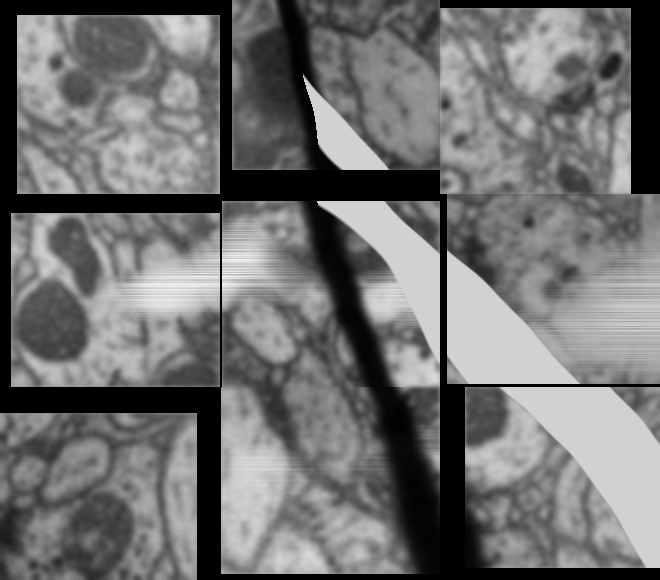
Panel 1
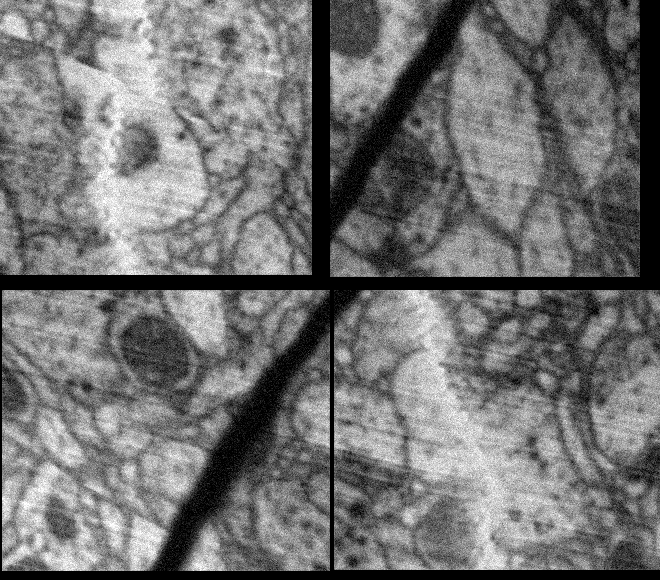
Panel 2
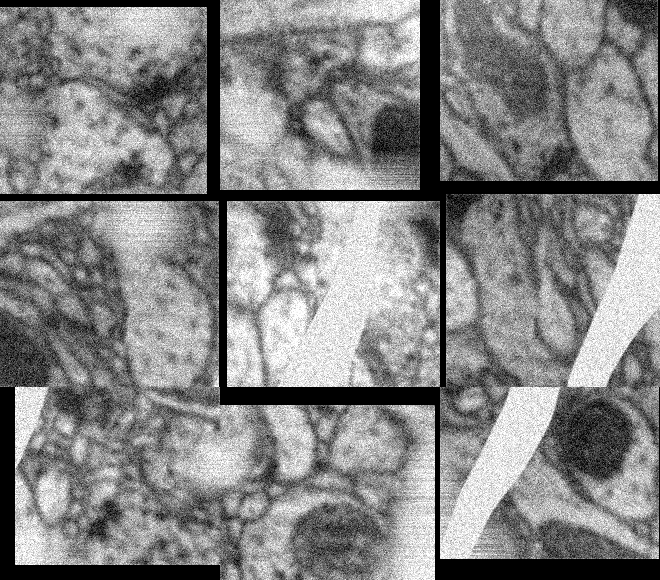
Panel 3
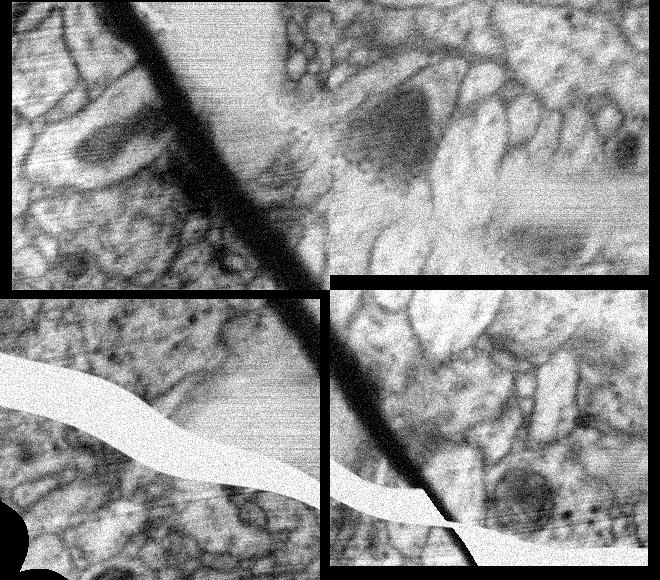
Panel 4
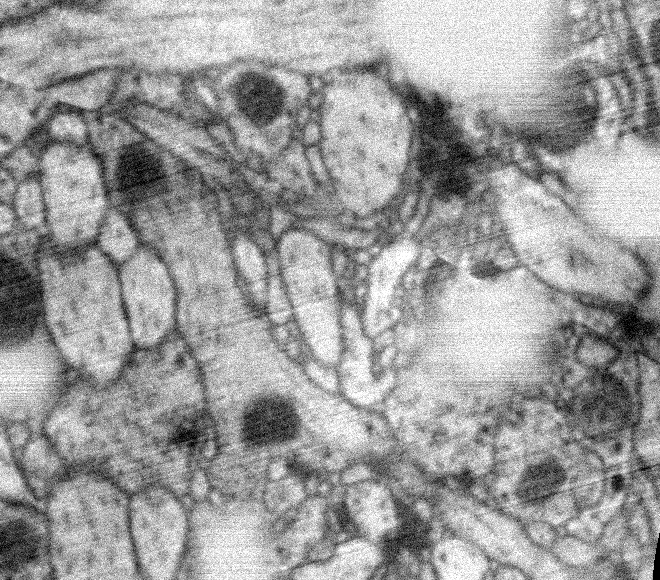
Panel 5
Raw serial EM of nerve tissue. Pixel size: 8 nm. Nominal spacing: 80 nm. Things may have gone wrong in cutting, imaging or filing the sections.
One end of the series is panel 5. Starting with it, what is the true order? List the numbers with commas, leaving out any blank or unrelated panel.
5, 4, 3, 2, 1

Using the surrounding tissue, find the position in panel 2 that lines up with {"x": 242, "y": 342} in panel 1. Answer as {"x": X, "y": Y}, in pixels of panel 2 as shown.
{"x": 502, "y": 25}

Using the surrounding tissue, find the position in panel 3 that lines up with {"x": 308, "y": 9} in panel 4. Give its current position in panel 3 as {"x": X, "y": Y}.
{"x": 79, "y": 207}

